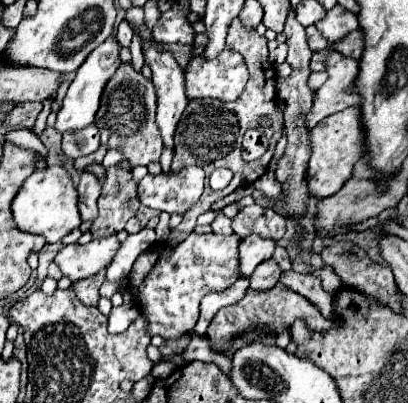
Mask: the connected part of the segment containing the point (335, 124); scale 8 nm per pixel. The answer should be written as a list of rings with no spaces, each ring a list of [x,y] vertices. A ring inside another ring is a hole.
[[[350,107],[340,113],[334,113],[326,117],[322,123],[318,123],[310,131],[310,145],[312,145],[312,155],[308,159],[308,171],[306,171],[306,181],[308,181],[308,195],[316,199],[324,199],[334,195],[344,181],[350,177],[354,163],[362,157],[362,123],[360,123],[360,109]]]

